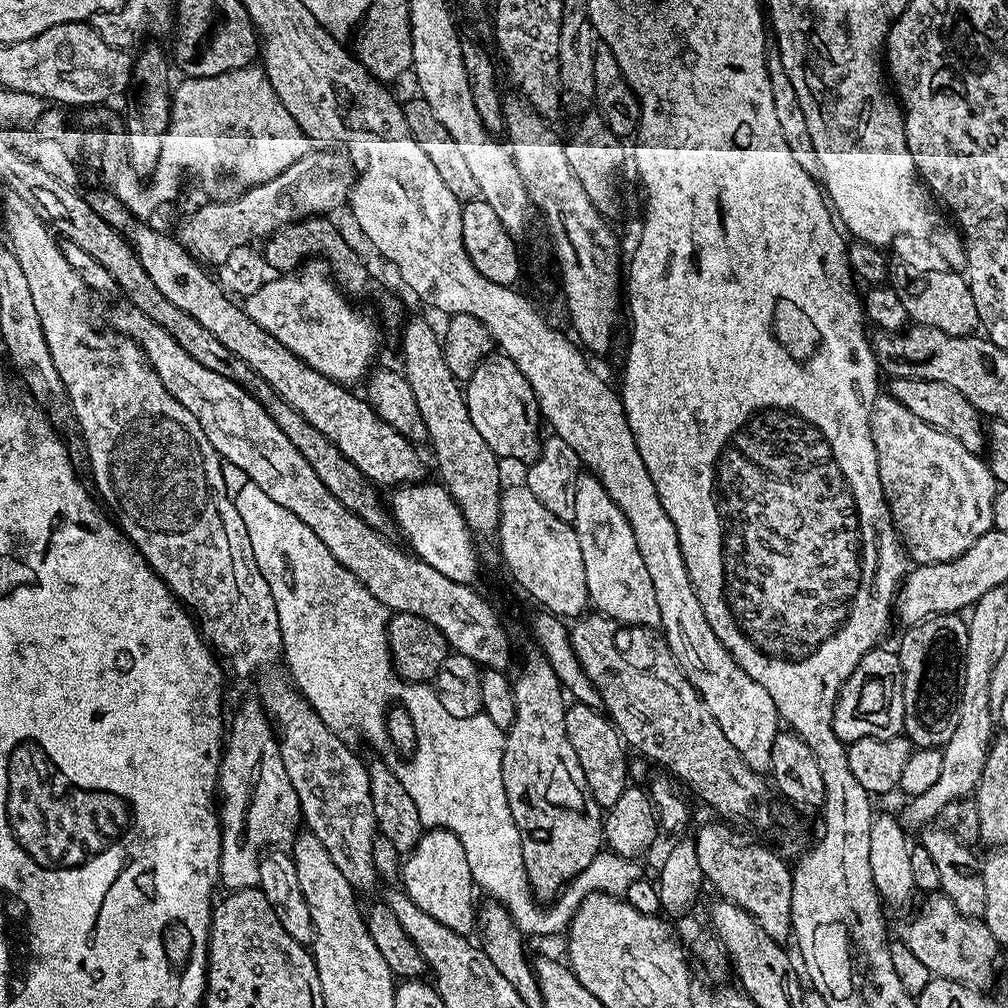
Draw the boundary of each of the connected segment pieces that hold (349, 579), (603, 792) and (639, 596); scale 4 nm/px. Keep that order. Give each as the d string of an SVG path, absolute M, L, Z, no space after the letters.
M244 482L240 489L235 489L234 503L238 514L242 514L242 522L246 522L246 530L250 534L250 546L254 550L254 562L258 562L258 570L262 570L262 578L266 578L266 582L270 586L270 594L274 594L274 602L278 610L278 622L282 630L282 653L283 663L286 665L286 671L295 684L298 691L308 699L310 706L322 718L322 722L326 722L326 726L330 726L330 730L340 733L345 738L353 738L352 736L361 736L364 740L369 740L372 744L380 744L388 740L387 718L389 709L397 702L412 715L414 730L417 731L416 749L407 761L409 764L399 765L398 775L402 786L406 786L406 791L410 794L410 798L414 798L414 806L418 806L418 818L422 818L425 829L445 828L452 831L458 836L462 842L462 846L466 850L466 859L470 864L470 874L473 876L473 882L477 889L486 890L491 899L497 903L503 904L508 910L514 910L516 914L524 914L524 898L526 898L526 889L529 886L529 879L526 876L526 866L522 859L521 836L518 834L518 826L514 822L514 818L510 814L510 806L506 802L506 786L502 782L502 754L504 753L505 729L494 726L494 722L490 722L490 718L483 714L470 718L454 718L442 706L435 687L431 683L413 684L404 681L396 669L392 666L392 655L388 649L388 621L390 619L390 609L385 606L370 592L368 587L357 578L353 572L344 564L338 562L338 558L334 558L334 554L330 554L330 550L326 546L326 542L322 542L322 538L314 534L314 530L310 526L306 526L298 515L292 514L290 510L278 505L269 495L264 494L258 486Z
M572 702L564 709L566 718L566 738L570 738L570 746L574 746L574 754L578 754L578 762L582 762L582 774L586 774L586 782L590 786L590 794L597 800L601 809L607 810L618 802L622 790L629 787L628 760L624 757L626 745L616 725L601 709Z
M581 474L576 480L572 505L574 518L570 523L576 529L582 548L586 590L591 607L597 613L617 620L619 624L659 625L660 607L658 598L654 598L654 582L650 582L646 562L642 562L642 554L638 554L638 542L634 542L634 530L630 530L630 522L618 502L614 502L597 476Z

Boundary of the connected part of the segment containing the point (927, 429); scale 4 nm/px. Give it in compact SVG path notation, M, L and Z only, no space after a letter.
M890 394L877 396L871 409L874 450L878 454L878 478L882 478L884 496L888 499L896 534L900 537L907 559L917 565L937 564L966 554L966 550L970 550L982 534L993 531L992 511L998 485L987 463L977 453L966 450L962 442L950 438L950 434L910 414L910 410L906 410L906 406Z

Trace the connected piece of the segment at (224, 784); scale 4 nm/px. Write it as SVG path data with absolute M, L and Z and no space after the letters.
M255 703L244 704L236 712L236 717L233 718L232 724L230 720L230 731L226 736L226 743L224 747L224 753L221 756L220 768L219 768L219 782L217 784L218 791L218 815L220 818L220 879L221 885L225 884L225 889L235 890L238 888L254 888L260 883L258 878L258 866L260 865L260 857L262 855L262 848L267 846L275 845L277 842L290 842L295 839L297 832L299 831L298 826L301 827L302 817L300 814L300 803L298 802L298 794L294 790L294 786L290 782L290 776L286 773L285 762L280 757L280 742L276 735L276 729L273 721L269 719L267 715Z

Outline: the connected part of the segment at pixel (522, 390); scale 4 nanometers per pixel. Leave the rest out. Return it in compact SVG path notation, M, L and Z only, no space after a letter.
M503 354L485 356L483 362L474 370L472 377L466 381L466 399L470 410L470 422L474 422L478 434L482 434L482 438L486 438L486 446L490 446L490 450L494 450L496 457L509 456L512 460L531 462L540 455L542 451L540 407L530 382L526 382L526 374L522 374L522 370L518 370L518 366L514 366L511 358Z

